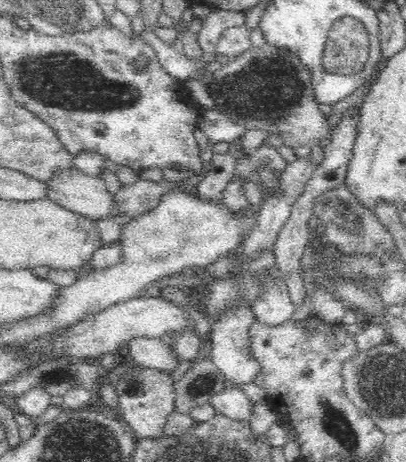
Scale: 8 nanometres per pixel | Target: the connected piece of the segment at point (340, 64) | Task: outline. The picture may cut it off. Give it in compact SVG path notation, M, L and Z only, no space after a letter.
M350 16L334 21L327 35L323 68L332 74L351 76L365 67L370 38L361 20Z

